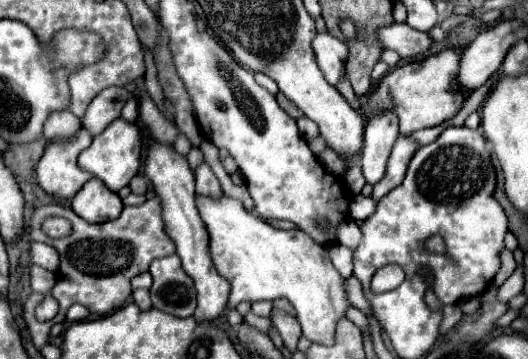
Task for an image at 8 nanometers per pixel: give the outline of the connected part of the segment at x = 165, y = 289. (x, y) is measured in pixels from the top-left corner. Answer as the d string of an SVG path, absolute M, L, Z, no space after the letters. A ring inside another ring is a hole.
M176 254L154 260L150 264L150 274L154 278L150 288L154 308L178 318L188 318L194 314L196 288Z

